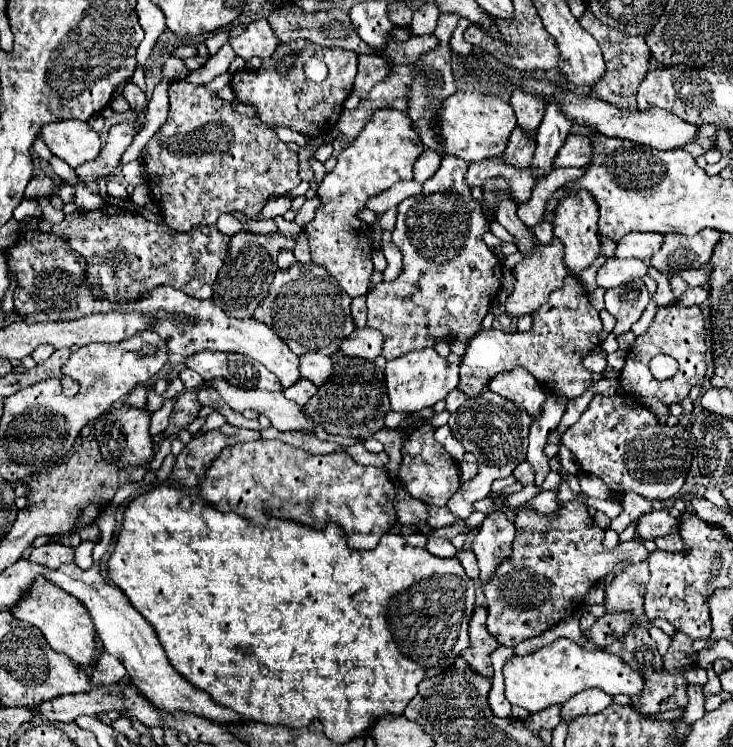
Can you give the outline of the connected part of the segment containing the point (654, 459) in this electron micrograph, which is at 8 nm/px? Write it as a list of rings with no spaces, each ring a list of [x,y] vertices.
[[[595,394],[581,418],[561,436],[561,444],[573,452],[585,474],[601,478],[611,492],[635,492],[649,500],[675,496],[685,484],[693,460],[689,434],[683,426],[659,424],[657,416],[639,398],[629,396],[627,400],[623,394]]]

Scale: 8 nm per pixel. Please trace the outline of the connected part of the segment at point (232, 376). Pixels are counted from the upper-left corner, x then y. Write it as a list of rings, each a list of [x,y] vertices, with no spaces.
[[[201,352],[189,358],[189,368],[195,370],[205,382],[221,378],[231,386],[245,390],[269,390],[281,392],[283,386],[261,362],[255,362],[235,352]]]

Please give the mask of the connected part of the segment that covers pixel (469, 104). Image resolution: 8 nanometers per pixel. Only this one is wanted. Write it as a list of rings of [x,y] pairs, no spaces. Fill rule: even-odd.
[[[457,90],[441,104],[437,112],[437,138],[443,146],[443,152],[453,154],[465,162],[477,162],[489,156],[503,154],[507,138],[515,126],[517,120],[509,102],[479,92]]]

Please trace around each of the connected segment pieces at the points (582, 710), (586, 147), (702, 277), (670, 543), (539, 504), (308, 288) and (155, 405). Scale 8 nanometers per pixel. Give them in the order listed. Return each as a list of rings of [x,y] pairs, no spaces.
[[[589,688],[569,698],[561,708],[561,716],[563,720],[573,720],[579,714],[597,714],[605,710],[609,704],[613,704],[611,694],[603,694],[603,690]]]
[[[569,134],[565,144],[559,148],[559,152],[555,154],[555,162],[553,162],[553,170],[555,168],[567,168],[567,166],[575,166],[575,168],[583,168],[591,158],[591,142],[587,136],[581,134]]]
[[[705,264],[705,266],[699,268],[699,270],[685,270],[685,272],[681,272],[681,276],[683,276],[683,280],[685,280],[689,286],[703,286],[705,280],[707,280],[707,274],[705,274],[707,270],[711,270],[709,264]]]
[[[669,534],[669,536],[663,536],[663,538],[657,538],[655,540],[657,546],[663,546],[667,552],[683,552],[685,546],[683,546],[683,540],[679,538],[679,534]]]
[[[543,490],[543,494],[537,494],[533,500],[527,502],[527,506],[543,514],[557,512],[557,490]]]
[[[295,262],[295,266],[287,268],[283,274],[275,274],[269,294],[255,308],[253,318],[271,326],[295,354],[317,350],[331,356],[339,350],[341,342],[355,332],[349,294],[323,266],[317,264],[305,266]]]
[[[145,386],[147,388],[147,408],[151,410],[151,412],[155,412],[155,410],[159,410],[161,408],[161,404],[163,404],[163,396],[159,396],[155,390],[153,390],[153,386]]]

